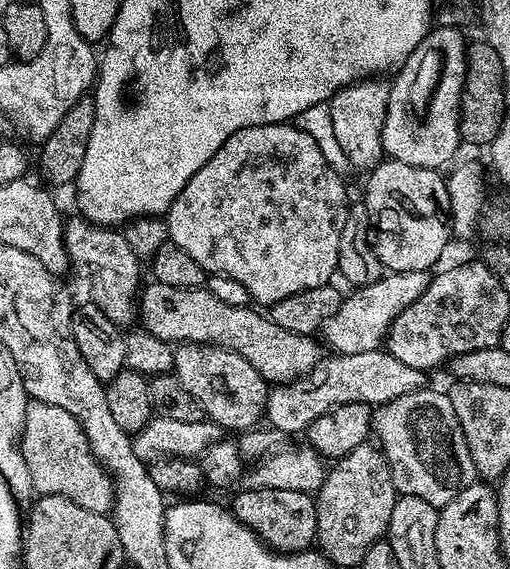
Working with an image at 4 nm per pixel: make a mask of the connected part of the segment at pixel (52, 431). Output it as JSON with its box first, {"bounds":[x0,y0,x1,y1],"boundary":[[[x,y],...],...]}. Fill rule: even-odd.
{"bounds":[20,399,113,512],"boundary":[[[30,399],[26,406],[20,447],[31,474],[34,493],[42,496],[71,498],[83,510],[92,512],[113,511],[113,477],[95,458],[79,422],[63,410],[47,402]]]}

